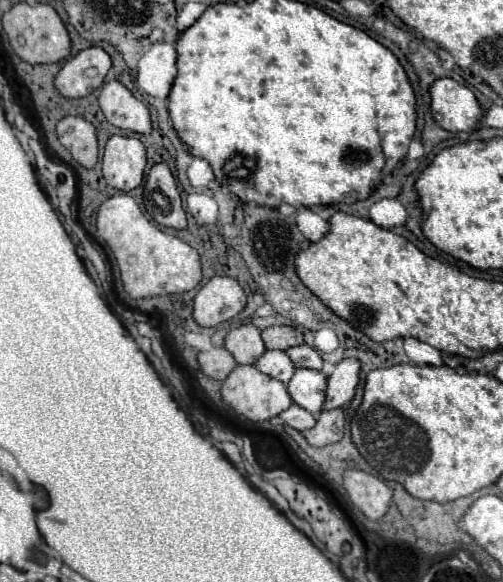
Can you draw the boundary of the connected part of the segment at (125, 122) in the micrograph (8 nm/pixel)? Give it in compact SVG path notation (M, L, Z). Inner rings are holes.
M105 83L99 95L99 107L111 125L135 133L151 133L149 109L145 107L145 103L135 99L123 83Z

